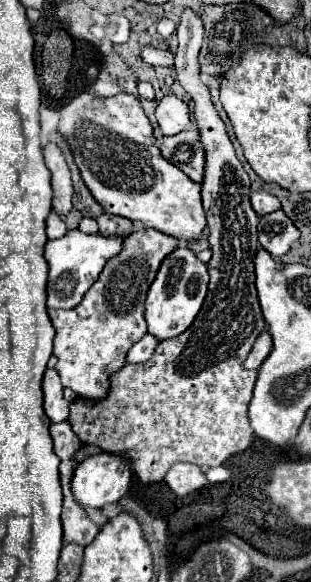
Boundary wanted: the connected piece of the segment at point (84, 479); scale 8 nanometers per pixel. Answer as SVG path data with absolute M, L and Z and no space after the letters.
M108 452L88 456L76 466L72 476L72 494L84 508L102 508L118 502L130 486L130 462L124 456Z

